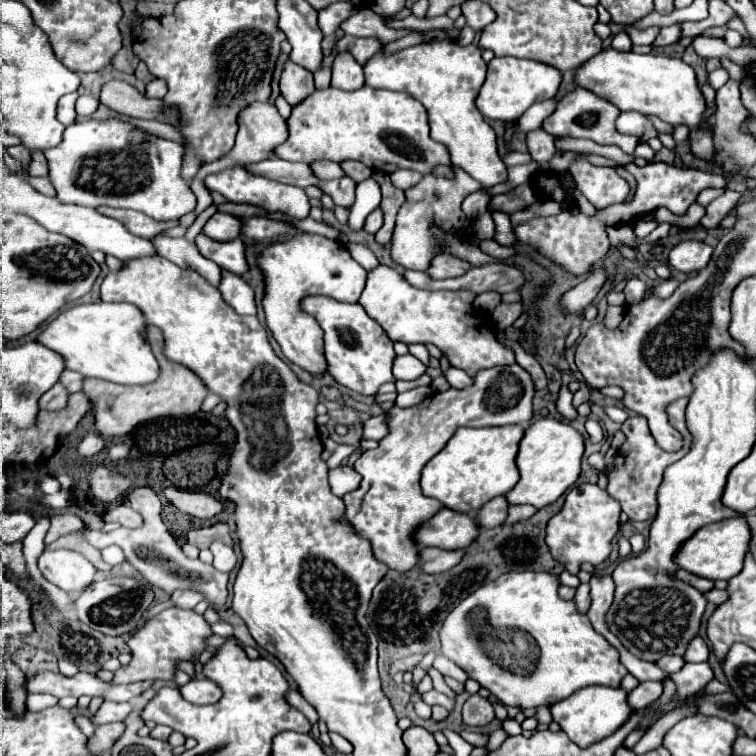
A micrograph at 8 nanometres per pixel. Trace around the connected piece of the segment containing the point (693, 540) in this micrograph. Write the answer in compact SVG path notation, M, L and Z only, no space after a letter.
M724 519L718 523L710 523L706 527L700 527L686 543L682 543L682 549L674 553L674 563L680 569L686 569L698 577L704 579L730 579L740 573L744 555L748 551L750 543L750 529L746 519Z

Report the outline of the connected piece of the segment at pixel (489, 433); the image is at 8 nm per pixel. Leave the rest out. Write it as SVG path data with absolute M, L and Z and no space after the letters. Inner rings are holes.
M520 425L456 429L446 447L422 469L422 493L438 499L448 509L476 513L484 503L508 493L518 483L516 453L523 436L524 427Z

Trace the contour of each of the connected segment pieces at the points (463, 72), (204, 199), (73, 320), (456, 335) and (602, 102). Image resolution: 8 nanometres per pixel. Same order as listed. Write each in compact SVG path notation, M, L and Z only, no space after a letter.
M454 41L414 45L394 55L376 53L364 65L364 79L366 85L374 89L406 91L414 95L428 111L432 139L448 147L452 163L484 187L492 187L508 181L508 173L496 149L494 129L484 121L474 103L486 75L486 63L480 53L478 45L460 47Z
M252 103L250 107L246 107L238 117L238 127L240 129L238 129L238 135L236 135L234 151L230 151L230 155L224 155L218 161L202 165L196 179L190 183L190 187L192 187L192 191L197 197L195 208L197 214L200 214L213 203L212 197L203 182L210 173L218 173L218 171L224 171L224 169L230 169L230 167L238 167L238 165L244 167L248 163L258 163L258 161L264 161L264 159L272 159L274 157L274 147L278 143L286 141L286 131L288 131L286 119L282 119L280 113L276 111L276 107L270 105L270 103Z
M90 303L74 305L58 313L38 335L38 343L58 351L64 357L64 367L122 385L144 385L158 377L158 361L154 359L144 331L144 315L132 303Z
M378 265L374 271L368 273L366 289L360 297L360 305L392 341L434 343L448 355L450 365L464 369L470 377L476 375L480 369L514 363L514 353L496 341L490 319L482 319L482 315L476 315L472 301L474 293L470 291L426 291L410 287L410 283L398 271L386 265Z
M576 87L574 91L566 93L566 95L558 101L556 111L554 111L548 119L544 119L542 127L544 127L548 133L554 133L554 135L586 137L586 139L592 139L592 141L596 141L596 143L600 143L600 145L616 145L616 147L620 147L624 153L632 155L634 149L636 149L636 145L640 143L640 139L634 137L634 135L622 135L622 133L618 133L618 129L616 129L616 125L614 125L618 113L620 113L620 109L614 107L614 103L610 103L610 101L606 101L606 99L598 97L598 95L594 95L594 93L588 91L588 89Z

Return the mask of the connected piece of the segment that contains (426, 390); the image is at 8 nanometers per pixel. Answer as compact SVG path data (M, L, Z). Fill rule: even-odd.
M416 387L416 389L412 389L412 391L398 393L396 405L400 405L400 407L410 407L410 405L416 405L416 403L420 403L422 399L426 399L430 393L432 393L432 389L430 389L430 387Z

